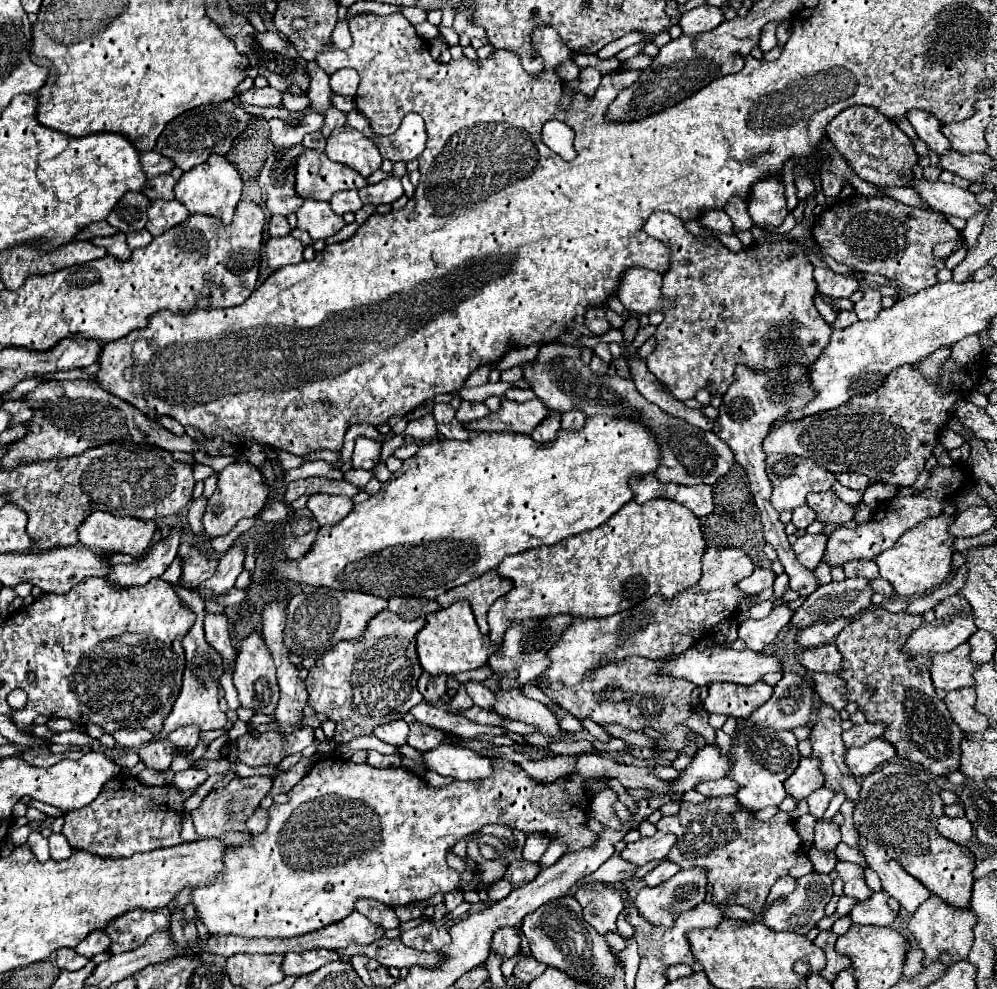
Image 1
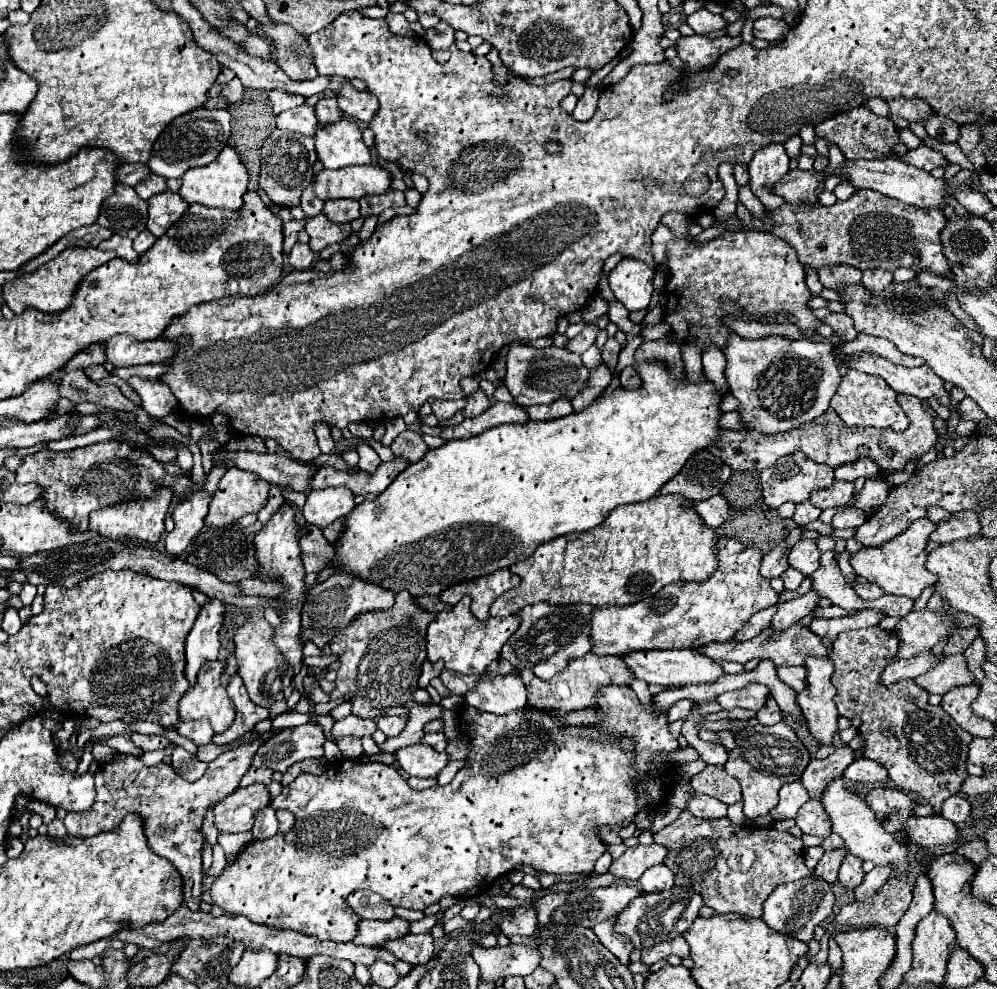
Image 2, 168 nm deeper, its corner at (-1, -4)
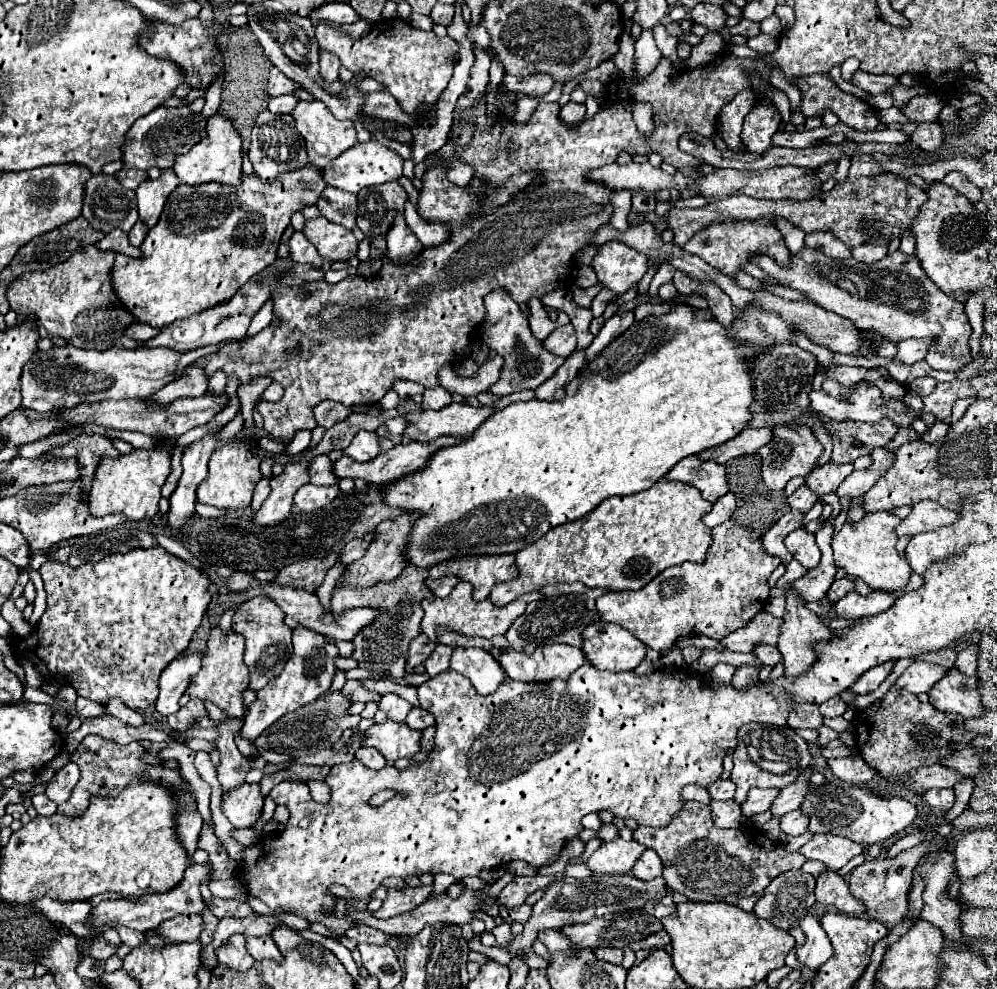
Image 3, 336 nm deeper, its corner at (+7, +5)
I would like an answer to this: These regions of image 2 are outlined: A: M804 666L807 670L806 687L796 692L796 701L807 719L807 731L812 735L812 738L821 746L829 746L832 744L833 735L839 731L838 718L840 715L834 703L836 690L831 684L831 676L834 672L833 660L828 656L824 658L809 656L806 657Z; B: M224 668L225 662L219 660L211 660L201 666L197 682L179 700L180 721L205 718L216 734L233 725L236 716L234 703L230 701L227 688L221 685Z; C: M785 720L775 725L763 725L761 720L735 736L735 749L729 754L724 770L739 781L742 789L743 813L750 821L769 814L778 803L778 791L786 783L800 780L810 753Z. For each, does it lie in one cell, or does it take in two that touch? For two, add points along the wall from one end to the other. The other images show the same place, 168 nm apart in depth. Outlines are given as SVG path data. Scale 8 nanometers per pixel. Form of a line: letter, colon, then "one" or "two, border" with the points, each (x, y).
A: one
B: one
C: one

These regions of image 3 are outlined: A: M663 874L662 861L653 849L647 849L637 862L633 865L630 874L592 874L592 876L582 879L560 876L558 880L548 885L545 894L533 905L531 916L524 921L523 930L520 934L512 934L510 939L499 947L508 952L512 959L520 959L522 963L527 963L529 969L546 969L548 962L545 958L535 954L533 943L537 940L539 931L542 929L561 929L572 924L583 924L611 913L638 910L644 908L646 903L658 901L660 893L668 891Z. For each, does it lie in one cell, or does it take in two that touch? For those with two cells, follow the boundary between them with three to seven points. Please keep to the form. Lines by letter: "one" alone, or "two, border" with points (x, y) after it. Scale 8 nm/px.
A: two, border (630, 874), (646, 882), (656, 877), (661, 877)

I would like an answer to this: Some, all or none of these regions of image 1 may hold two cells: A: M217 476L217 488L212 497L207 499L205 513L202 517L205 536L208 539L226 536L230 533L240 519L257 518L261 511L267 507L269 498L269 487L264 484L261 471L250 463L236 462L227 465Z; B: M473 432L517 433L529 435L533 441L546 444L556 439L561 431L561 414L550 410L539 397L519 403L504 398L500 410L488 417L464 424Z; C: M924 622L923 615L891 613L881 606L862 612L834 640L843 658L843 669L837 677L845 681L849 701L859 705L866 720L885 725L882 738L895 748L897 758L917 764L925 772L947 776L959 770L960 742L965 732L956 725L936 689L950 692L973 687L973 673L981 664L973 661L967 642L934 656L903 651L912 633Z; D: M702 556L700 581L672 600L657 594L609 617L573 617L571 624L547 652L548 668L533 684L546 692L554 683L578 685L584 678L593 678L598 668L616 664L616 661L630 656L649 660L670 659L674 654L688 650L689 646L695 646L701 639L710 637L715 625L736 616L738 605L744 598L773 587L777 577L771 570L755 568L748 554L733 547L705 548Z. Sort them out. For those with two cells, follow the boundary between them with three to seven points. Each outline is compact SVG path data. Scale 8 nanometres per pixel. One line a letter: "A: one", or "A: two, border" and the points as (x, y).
A: one
B: two, border (553, 410), (540, 423), (530, 435)
C: two, border (933, 656), (931, 658), (929, 675), (932, 684), (936, 688)
D: two, border (755, 568), (748, 576), (745, 576), (736, 584), (747, 596)

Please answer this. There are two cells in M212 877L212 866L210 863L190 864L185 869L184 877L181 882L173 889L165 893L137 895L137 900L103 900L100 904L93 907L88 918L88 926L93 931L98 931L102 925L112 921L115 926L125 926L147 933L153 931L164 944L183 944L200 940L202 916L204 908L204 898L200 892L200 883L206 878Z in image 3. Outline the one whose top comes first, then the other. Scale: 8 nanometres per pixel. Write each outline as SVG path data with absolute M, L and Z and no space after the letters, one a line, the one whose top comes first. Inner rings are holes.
M210 863L190 864L185 869L184 877L181 882L174 886L173 889L165 893L137 895L137 900L103 900L100 904L93 907L88 918L88 926L93 931L98 931L102 925L112 921L115 926L125 926L138 930L138 932L147 933L155 929L161 922L177 915L191 915L203 912L204 898L200 892L200 883L206 878L212 877L212 866Z
M200 913L177 915L161 922L152 931L164 944L183 944L200 940L203 922Z

